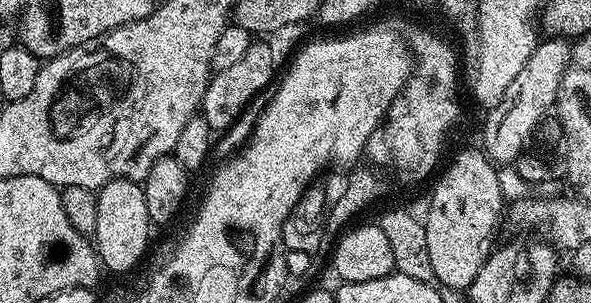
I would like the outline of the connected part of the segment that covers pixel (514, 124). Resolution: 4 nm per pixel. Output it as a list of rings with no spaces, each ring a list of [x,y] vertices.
[[[544,37],[530,53],[530,61],[522,65],[513,83],[506,89],[502,101],[485,115],[484,144],[482,150],[497,165],[512,165],[525,154],[528,138],[533,138],[538,124],[555,108],[560,78],[570,61],[572,48],[569,40],[559,37]]]

